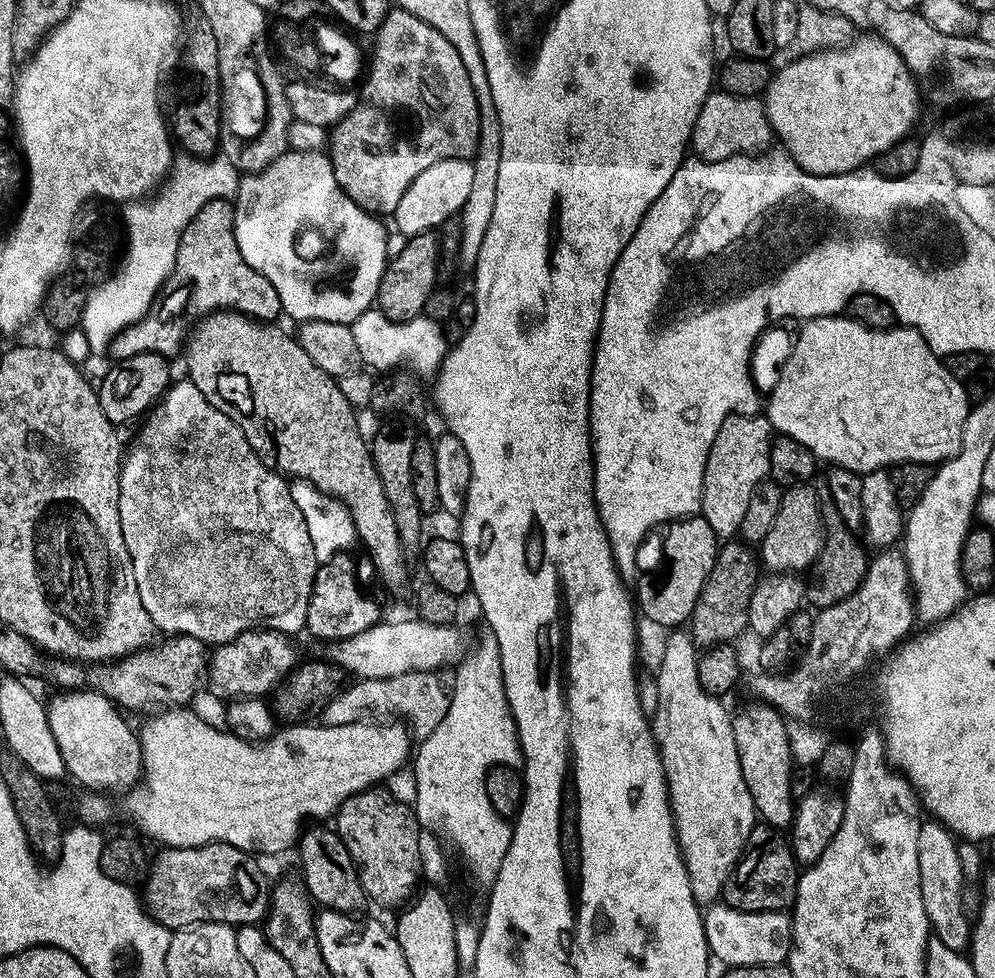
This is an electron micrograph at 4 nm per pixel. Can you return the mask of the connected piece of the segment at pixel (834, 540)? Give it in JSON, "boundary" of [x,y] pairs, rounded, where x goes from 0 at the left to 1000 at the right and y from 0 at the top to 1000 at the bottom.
{"boundary":[[[825,498],[822,506],[824,529],[828,535],[828,560],[825,561],[819,577],[814,582],[816,597],[814,593],[810,601],[810,613],[812,618],[813,616],[820,618],[821,623],[826,623],[833,622],[844,616],[846,611],[860,606],[872,582],[874,569],[869,557],[862,551],[861,545],[846,534],[846,526],[842,526],[842,517],[838,517],[832,498]]]}

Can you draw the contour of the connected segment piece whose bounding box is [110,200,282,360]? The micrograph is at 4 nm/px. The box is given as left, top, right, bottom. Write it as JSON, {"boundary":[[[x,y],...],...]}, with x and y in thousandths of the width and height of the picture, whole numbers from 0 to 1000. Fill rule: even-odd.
{"boundary":[[[213,204],[203,211],[187,231],[182,246],[179,247],[177,274],[164,290],[159,314],[149,319],[137,331],[122,337],[113,348],[111,360],[117,368],[126,368],[144,360],[157,360],[163,365],[172,365],[172,354],[161,352],[165,348],[165,343],[172,335],[177,335],[177,344],[181,350],[188,349],[194,332],[212,319],[243,319],[254,327],[266,329],[277,329],[282,326],[283,316],[279,297],[275,297],[269,285],[259,280],[259,276],[255,276],[255,272],[251,272],[247,264],[243,264],[243,256],[239,256],[235,239],[236,226],[237,218],[230,206]]]}

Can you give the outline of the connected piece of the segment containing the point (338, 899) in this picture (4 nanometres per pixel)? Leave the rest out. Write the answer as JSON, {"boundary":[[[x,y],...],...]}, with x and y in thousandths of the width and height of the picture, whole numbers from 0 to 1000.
{"boundary":[[[333,846],[312,847],[299,860],[302,888],[306,891],[304,903],[309,908],[310,915],[323,929],[351,935],[361,934],[363,931],[361,928],[368,924],[366,907],[362,905],[358,887],[344,857]]]}

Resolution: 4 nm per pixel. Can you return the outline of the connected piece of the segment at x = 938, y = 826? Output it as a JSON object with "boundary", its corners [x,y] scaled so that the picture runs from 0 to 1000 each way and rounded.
{"boundary":[[[939,836],[930,837],[926,844],[923,855],[923,885],[924,905],[927,906],[928,925],[934,946],[940,958],[955,970],[970,972],[976,964],[976,942],[969,933],[967,926],[967,890],[969,885],[964,875],[962,860],[960,856],[949,846],[945,839]]]}

